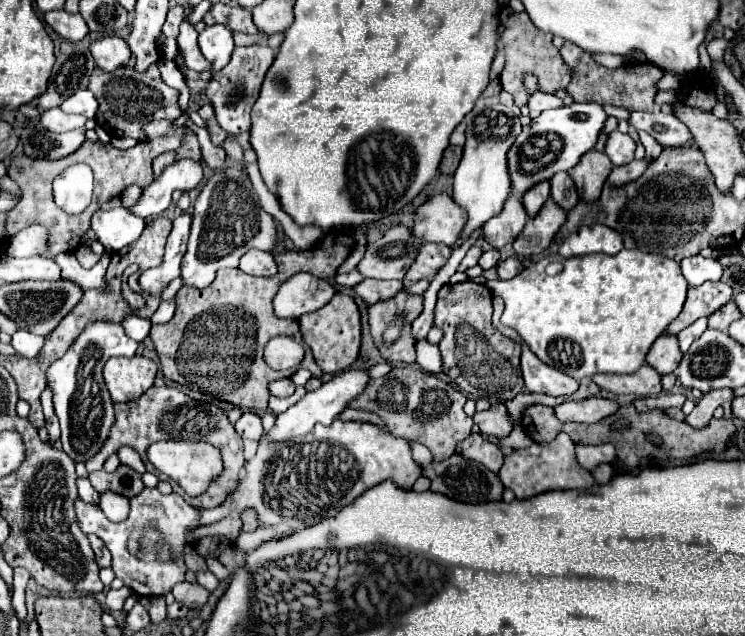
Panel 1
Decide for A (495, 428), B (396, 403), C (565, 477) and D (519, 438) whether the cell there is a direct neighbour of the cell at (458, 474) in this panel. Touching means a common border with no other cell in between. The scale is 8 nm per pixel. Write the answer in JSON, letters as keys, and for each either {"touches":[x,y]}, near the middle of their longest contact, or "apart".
{"A":"apart","B":{"touches":[443,459]},"C":{"touches":[500,480]},"D":"apart"}

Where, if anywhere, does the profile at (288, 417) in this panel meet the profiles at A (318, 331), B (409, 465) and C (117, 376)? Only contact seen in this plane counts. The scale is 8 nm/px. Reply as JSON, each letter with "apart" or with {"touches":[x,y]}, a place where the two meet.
{"A":{"touches":[342,371]},"B":{"touches":[302,435]},"C":"apart"}

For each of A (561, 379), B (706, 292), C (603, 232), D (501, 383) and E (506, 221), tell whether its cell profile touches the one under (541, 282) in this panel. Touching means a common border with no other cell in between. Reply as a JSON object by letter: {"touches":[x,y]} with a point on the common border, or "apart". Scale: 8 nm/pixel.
{"A":{"touches":[546,363]},"B":{"touches":[680,311]},"C":{"touches":[589,253]},"D":{"touches":[489,289]},"E":"apart"}

